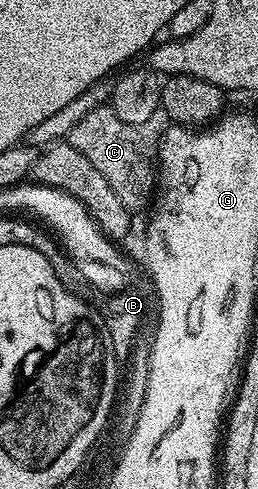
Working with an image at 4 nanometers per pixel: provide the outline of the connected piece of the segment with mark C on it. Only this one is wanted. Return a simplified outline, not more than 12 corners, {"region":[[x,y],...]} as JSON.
{"region":[[109,105],[65,140],[132,213],[152,202],[152,156]]}

